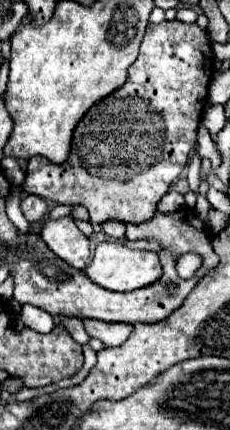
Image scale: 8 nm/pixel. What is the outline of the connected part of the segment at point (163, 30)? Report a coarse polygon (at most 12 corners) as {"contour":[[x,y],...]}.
{"contour":[[150,23],[94,103],[76,161],[22,189],[90,223],[150,221],[182,173],[212,75],[206,29]]}

